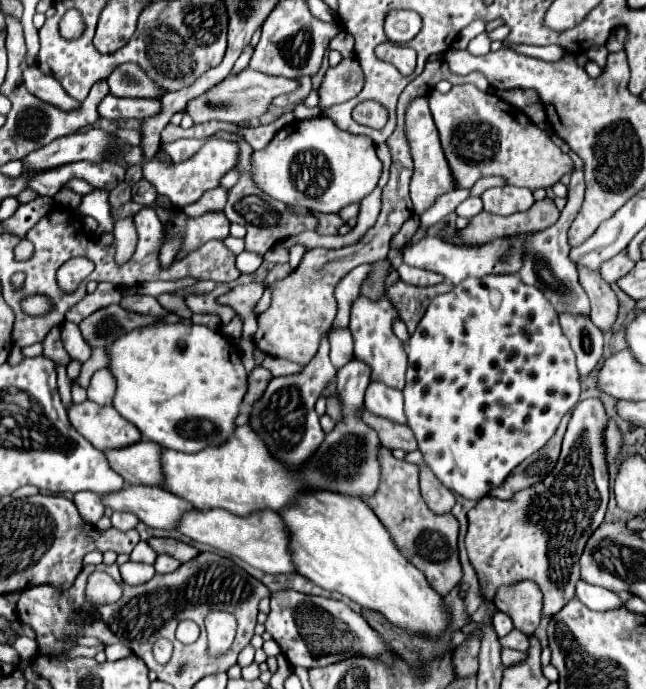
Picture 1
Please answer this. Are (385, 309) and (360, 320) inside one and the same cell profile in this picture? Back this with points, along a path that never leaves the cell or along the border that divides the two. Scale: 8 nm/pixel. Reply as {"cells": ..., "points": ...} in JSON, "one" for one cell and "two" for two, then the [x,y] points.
{"cells":"one","points":[[374,310]]}

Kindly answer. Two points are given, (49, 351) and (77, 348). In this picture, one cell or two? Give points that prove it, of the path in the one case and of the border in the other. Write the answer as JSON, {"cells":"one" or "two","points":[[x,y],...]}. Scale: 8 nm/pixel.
{"cells":"two","points":[[60,327],[62,342],[64,348],[66,349],[66,352],[69,354],[70,359]]}

